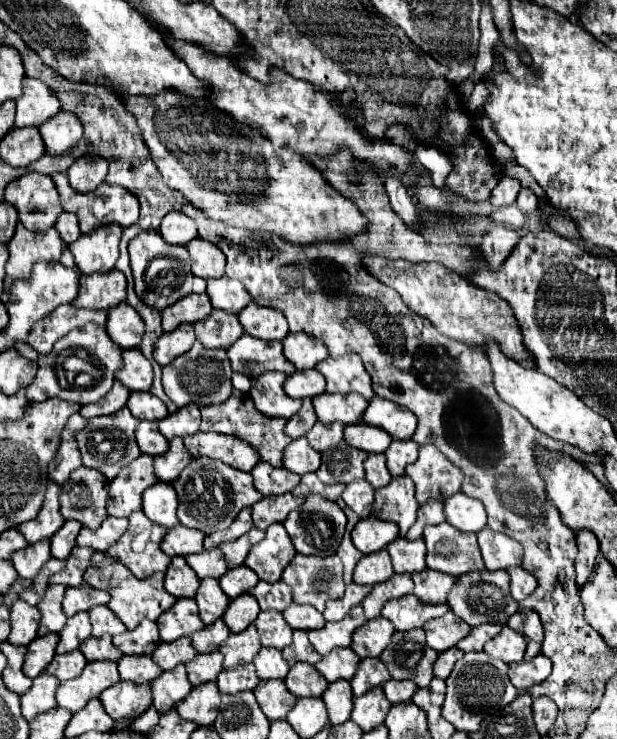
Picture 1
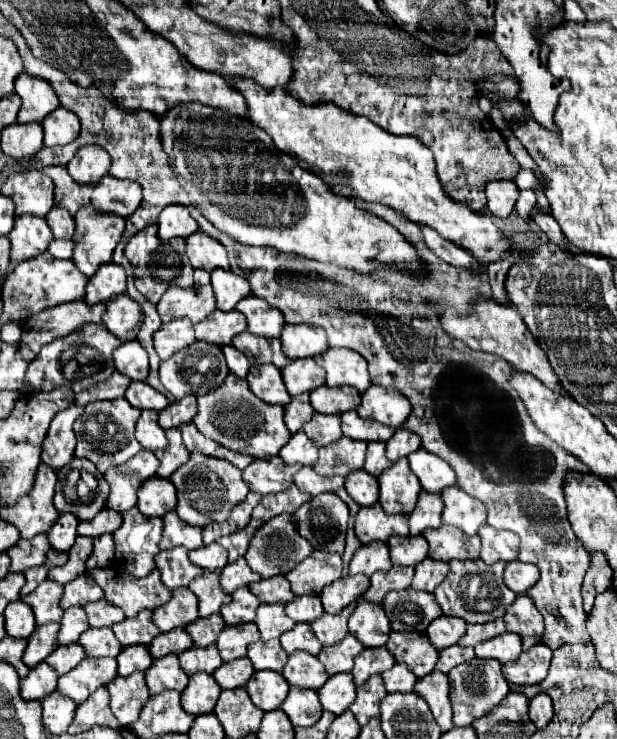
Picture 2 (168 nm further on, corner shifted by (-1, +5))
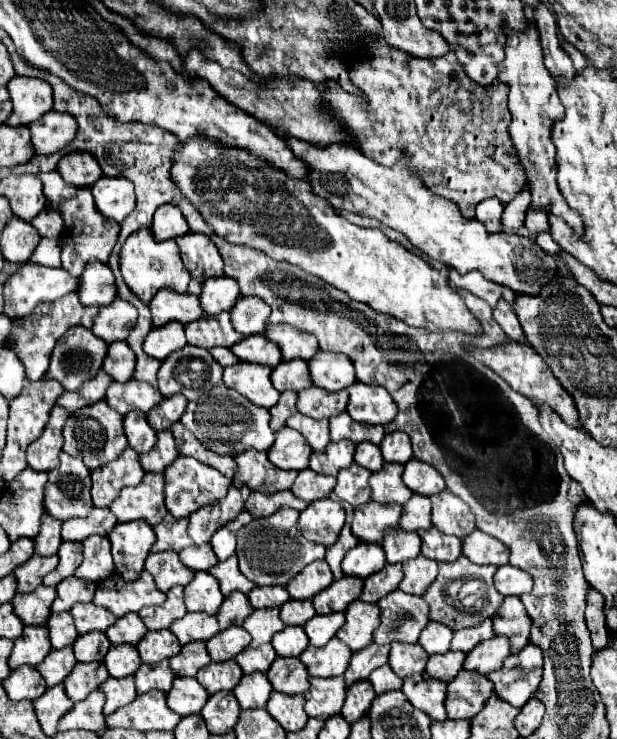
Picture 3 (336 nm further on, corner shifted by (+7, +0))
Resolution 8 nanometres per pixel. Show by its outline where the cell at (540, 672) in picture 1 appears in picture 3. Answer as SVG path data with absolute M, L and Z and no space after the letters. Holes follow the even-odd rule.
M527 644L517 654L511 654L503 668L491 672L487 678L493 682L493 690L499 698L511 706L525 706L525 702L535 694L543 676L543 654L539 646Z

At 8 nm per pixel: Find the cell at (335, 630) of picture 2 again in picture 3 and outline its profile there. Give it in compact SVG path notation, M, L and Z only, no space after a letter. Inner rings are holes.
M327 614L327 618L313 616L303 628L313 646L325 646L335 636L335 632L343 626L343 622L345 622L345 614Z

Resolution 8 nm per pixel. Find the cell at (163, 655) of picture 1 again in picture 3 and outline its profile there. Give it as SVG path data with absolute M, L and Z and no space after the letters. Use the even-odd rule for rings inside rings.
M155 630L143 636L143 640L137 644L137 650L143 662L161 662L163 658L179 654L181 644L169 630Z

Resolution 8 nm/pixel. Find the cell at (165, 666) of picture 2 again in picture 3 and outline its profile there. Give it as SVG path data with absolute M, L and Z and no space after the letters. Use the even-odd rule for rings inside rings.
M169 660L157 662L155 666L141 664L141 668L135 672L137 694L145 694L145 692L155 690L155 688L161 692L169 692L173 678L175 678L175 674L169 668Z

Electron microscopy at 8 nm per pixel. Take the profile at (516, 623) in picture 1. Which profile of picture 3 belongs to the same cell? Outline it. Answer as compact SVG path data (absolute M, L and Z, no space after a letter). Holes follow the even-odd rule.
M507 596L493 618L495 634L503 634L511 642L511 652L517 654L523 646L529 644L531 618L525 612L523 602L517 596Z

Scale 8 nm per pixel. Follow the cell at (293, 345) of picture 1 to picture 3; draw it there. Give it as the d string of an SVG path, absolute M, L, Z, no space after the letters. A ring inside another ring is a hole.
M287 324L267 326L265 336L271 338L281 348L283 360L291 360L291 358L299 356L305 362L309 362L313 358L313 354L319 350L317 338L313 334L301 332L301 330L293 328L293 326L287 326Z

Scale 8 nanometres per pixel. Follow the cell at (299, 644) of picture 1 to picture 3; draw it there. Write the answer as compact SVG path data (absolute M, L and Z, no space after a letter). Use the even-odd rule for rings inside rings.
M287 626L279 634L273 636L271 646L277 656L299 656L309 644L309 638L301 626Z

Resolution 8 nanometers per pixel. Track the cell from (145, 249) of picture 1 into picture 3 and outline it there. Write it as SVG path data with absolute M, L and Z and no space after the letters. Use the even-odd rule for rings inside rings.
M149 228L137 230L135 234L131 234L127 238L127 242L121 248L119 262L121 262L121 274L125 278L125 284L145 304L149 304L151 298L161 288L173 288L173 290L179 290L179 292L187 292L191 276L185 274L185 266L183 266L183 260L179 258L179 248L177 248L175 240L171 240L171 242L155 242ZM181 266L183 266L183 286L181 286ZM185 278L187 278L187 282L185 282Z

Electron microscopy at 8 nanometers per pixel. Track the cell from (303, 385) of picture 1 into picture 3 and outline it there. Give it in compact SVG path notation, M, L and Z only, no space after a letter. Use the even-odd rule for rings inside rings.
M295 358L295 362L281 362L279 366L275 366L275 370L271 372L271 382L279 392L299 392L313 384L311 376L307 374L307 364L301 358Z

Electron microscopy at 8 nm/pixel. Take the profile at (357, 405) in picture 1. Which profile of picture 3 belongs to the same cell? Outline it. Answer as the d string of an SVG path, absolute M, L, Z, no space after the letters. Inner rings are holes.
M311 386L307 390L299 392L297 410L311 418L331 418L347 408L347 390L339 392L327 392L319 390L317 386Z

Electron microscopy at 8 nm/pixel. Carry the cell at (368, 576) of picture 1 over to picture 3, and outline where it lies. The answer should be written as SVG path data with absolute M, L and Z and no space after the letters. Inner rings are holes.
M359 542L355 548L351 548L343 558L343 572L345 576L357 576L367 578L369 574L381 570L385 566L385 554L381 544L363 544Z

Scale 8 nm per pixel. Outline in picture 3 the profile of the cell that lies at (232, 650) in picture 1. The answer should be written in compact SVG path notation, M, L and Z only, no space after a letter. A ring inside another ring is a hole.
M231 626L221 630L207 642L207 652L213 662L225 662L235 658L245 646L249 646L251 636L241 626Z

